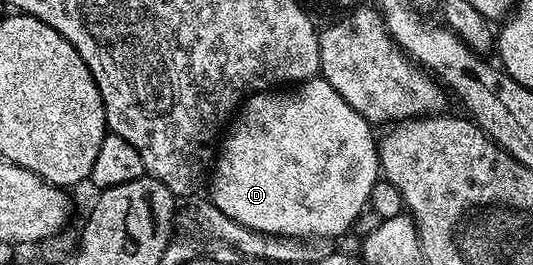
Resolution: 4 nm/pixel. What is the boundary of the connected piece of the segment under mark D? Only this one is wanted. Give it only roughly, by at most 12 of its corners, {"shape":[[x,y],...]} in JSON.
{"shape":[[325,79],[243,101],[210,203],[267,235],[339,238],[381,180]]}

